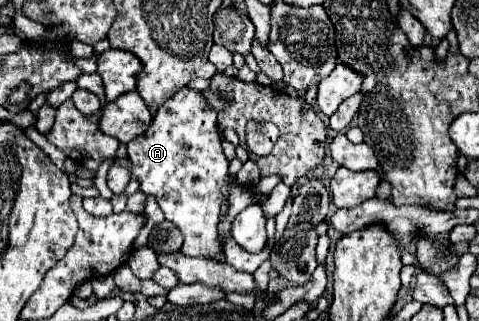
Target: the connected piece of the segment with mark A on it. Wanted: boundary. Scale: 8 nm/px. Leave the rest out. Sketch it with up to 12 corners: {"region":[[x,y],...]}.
{"region":[[183,88],[127,144],[131,174],[225,262],[217,224],[235,178],[217,112]]}

